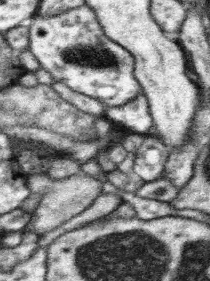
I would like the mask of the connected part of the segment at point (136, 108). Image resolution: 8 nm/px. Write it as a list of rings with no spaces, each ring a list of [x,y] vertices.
[[[143,92],[126,105],[106,108],[104,117],[111,122],[113,127],[135,138],[145,136],[147,130],[154,125],[149,101]]]

